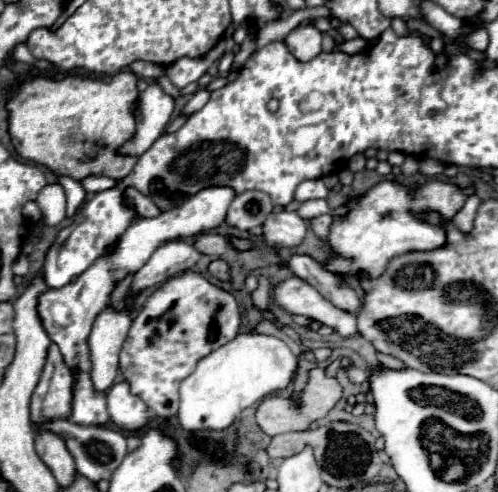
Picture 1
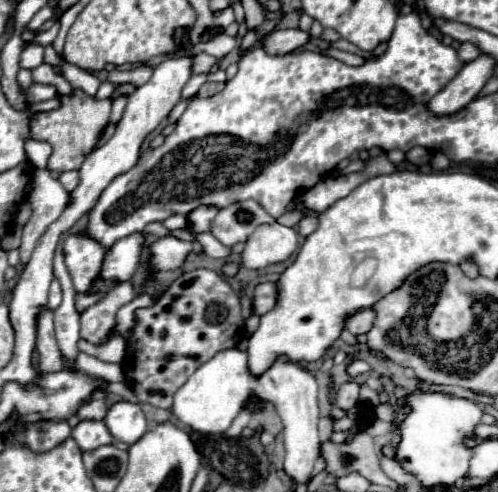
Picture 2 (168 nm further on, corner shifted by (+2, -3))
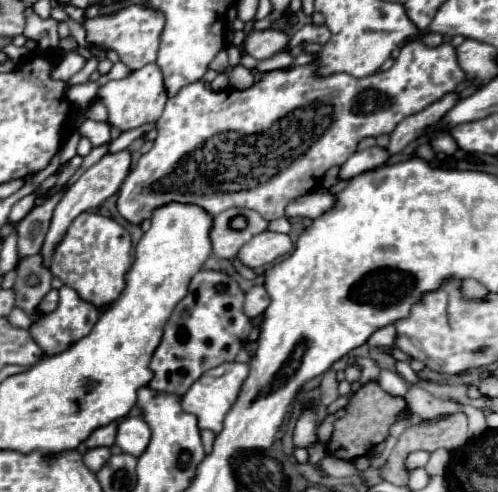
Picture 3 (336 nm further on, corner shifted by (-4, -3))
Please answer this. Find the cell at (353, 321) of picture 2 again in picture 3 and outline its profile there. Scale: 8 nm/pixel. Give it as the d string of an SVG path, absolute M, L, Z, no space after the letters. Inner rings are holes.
M384 327L380 331L376 331L376 335L372 335L372 339L368 339L368 345L370 347L390 347L394 349L394 341L396 341L398 333L396 333L396 327Z

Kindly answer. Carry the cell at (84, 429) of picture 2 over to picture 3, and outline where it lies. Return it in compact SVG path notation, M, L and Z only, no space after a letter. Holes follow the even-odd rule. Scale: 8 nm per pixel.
M98 447L96 451L88 451L84 455L84 463L92 473L98 473L108 459L110 459L110 449L108 447Z

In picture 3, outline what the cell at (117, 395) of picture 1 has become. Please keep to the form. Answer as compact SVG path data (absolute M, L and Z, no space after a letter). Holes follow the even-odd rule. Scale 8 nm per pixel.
M124 417L118 423L116 445L134 457L140 457L150 443L150 427L144 423L142 417Z

